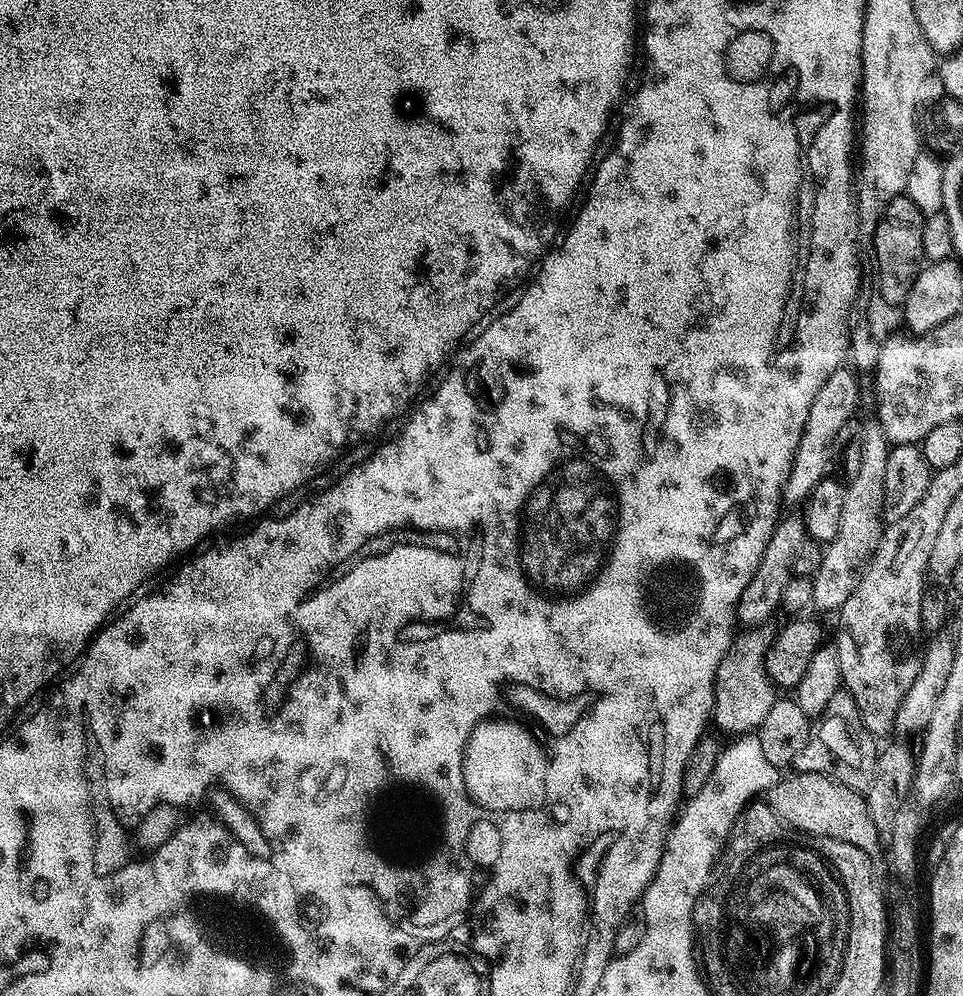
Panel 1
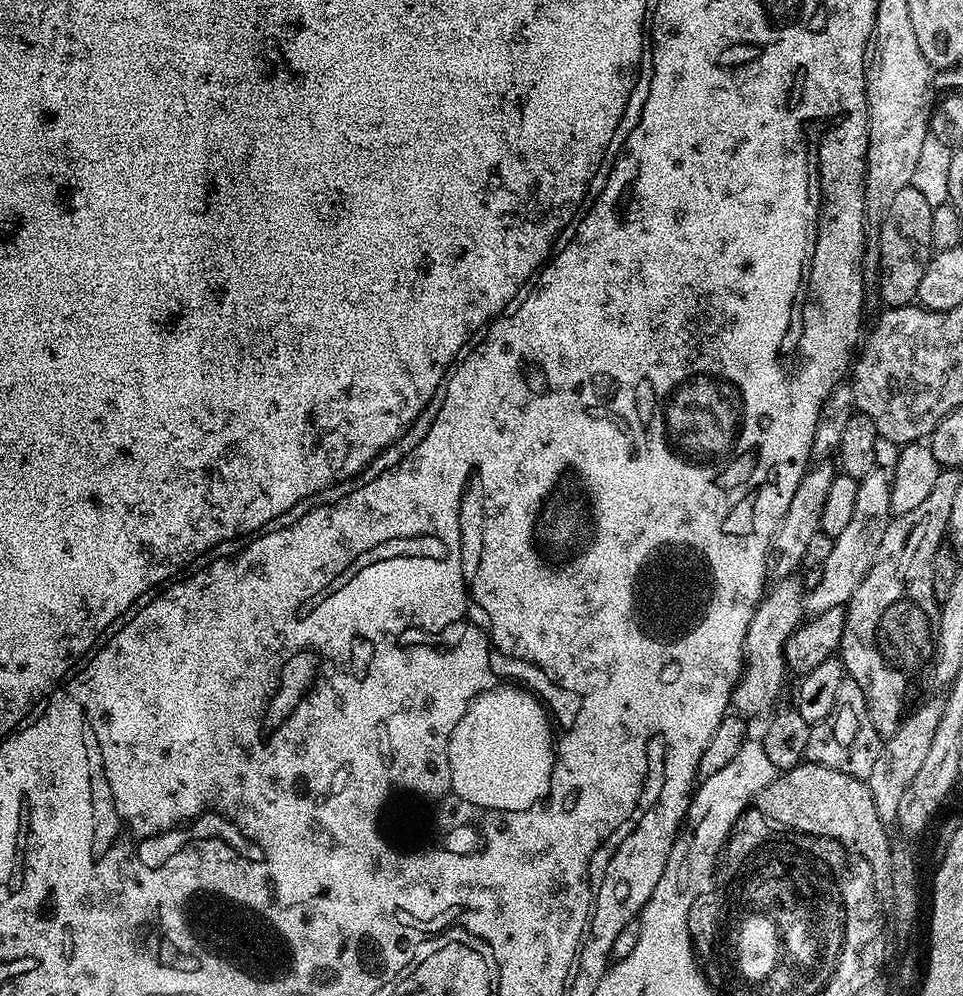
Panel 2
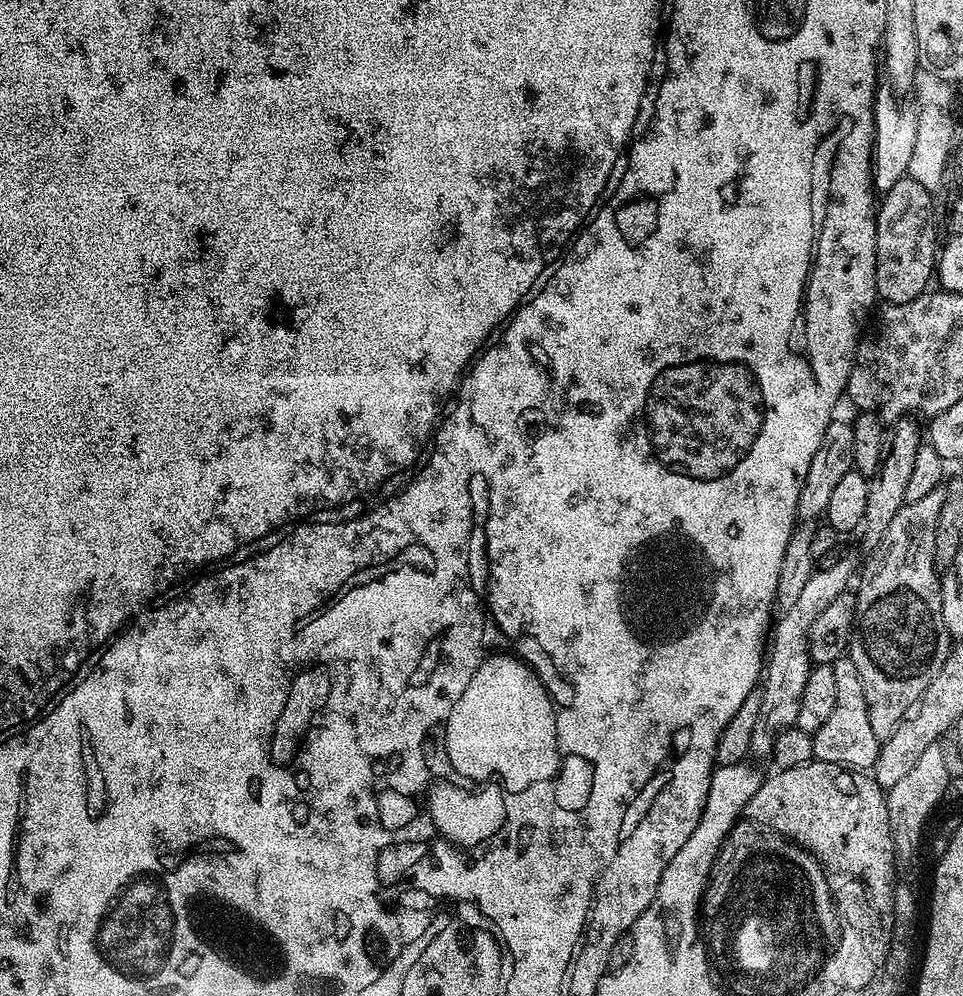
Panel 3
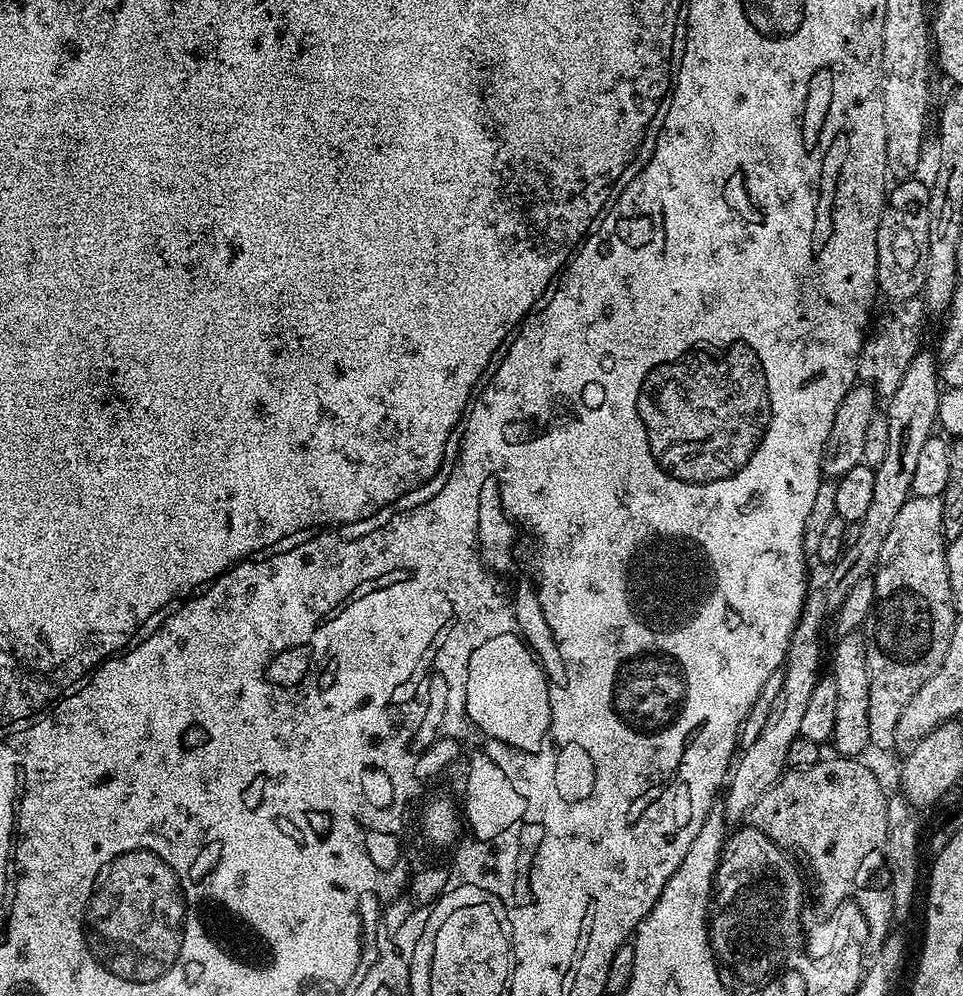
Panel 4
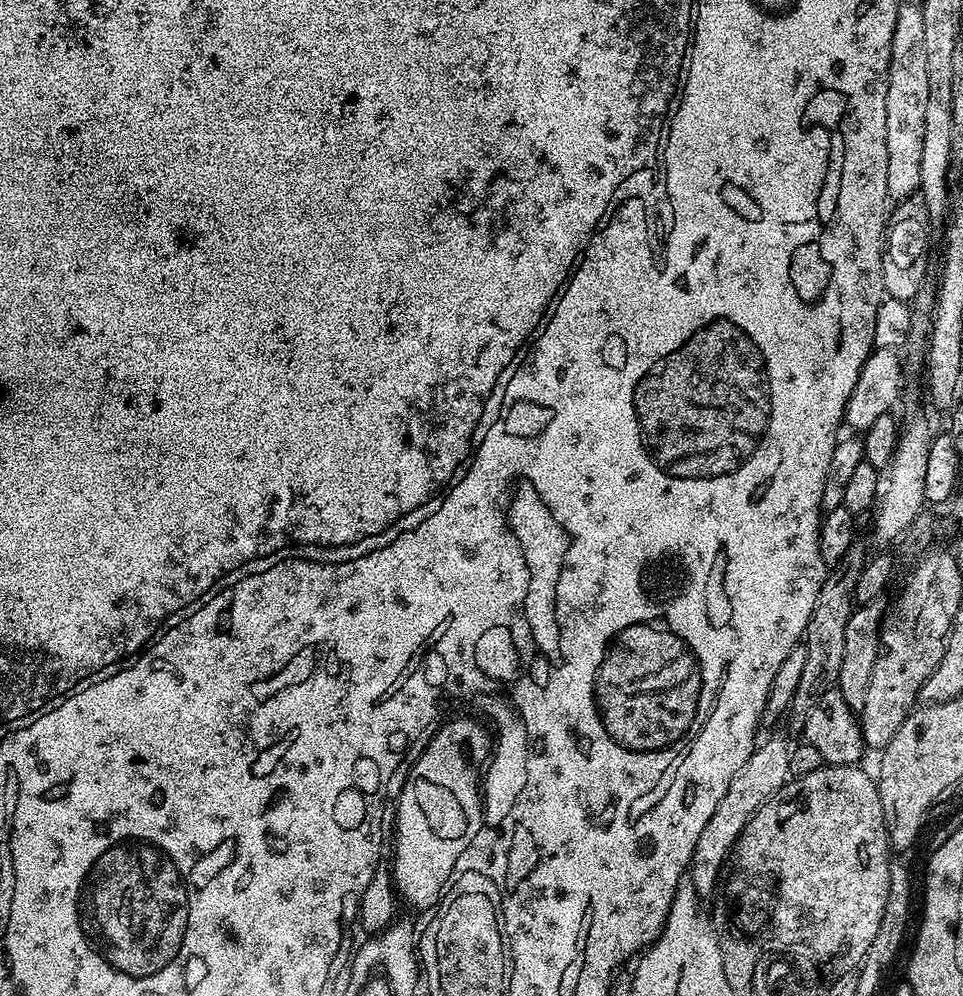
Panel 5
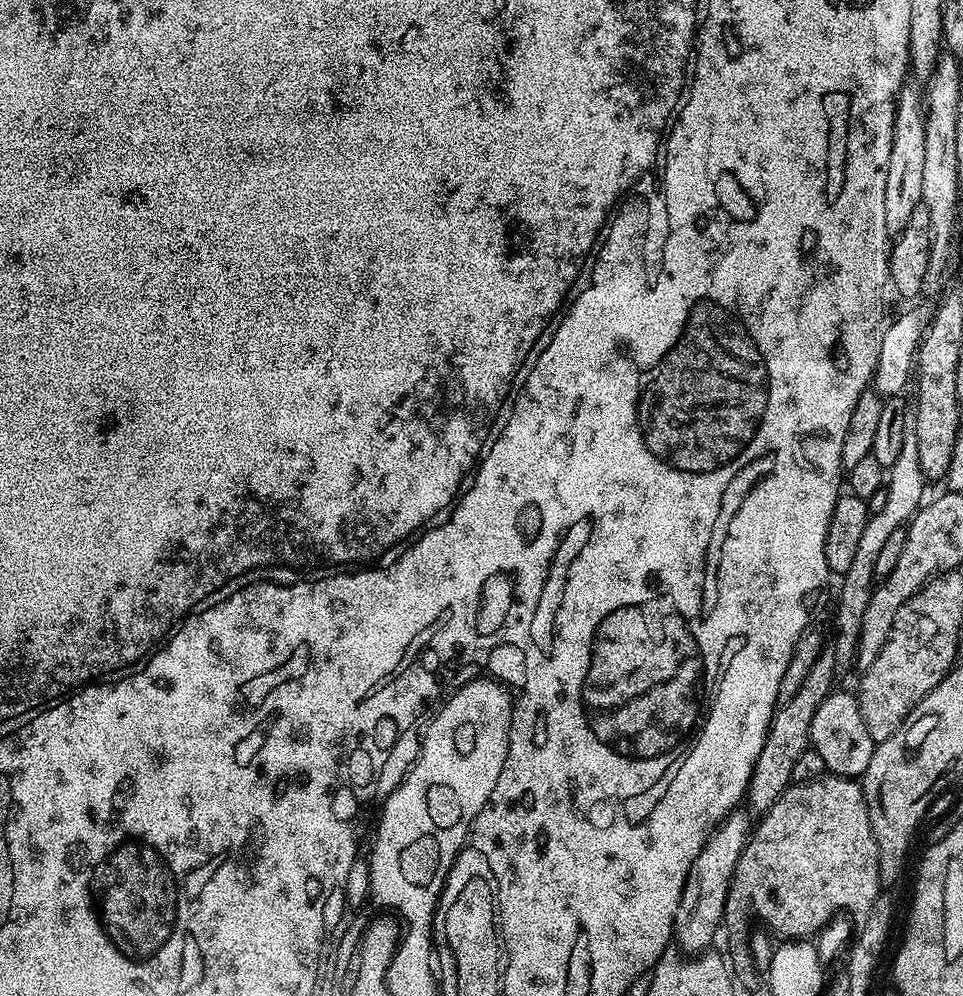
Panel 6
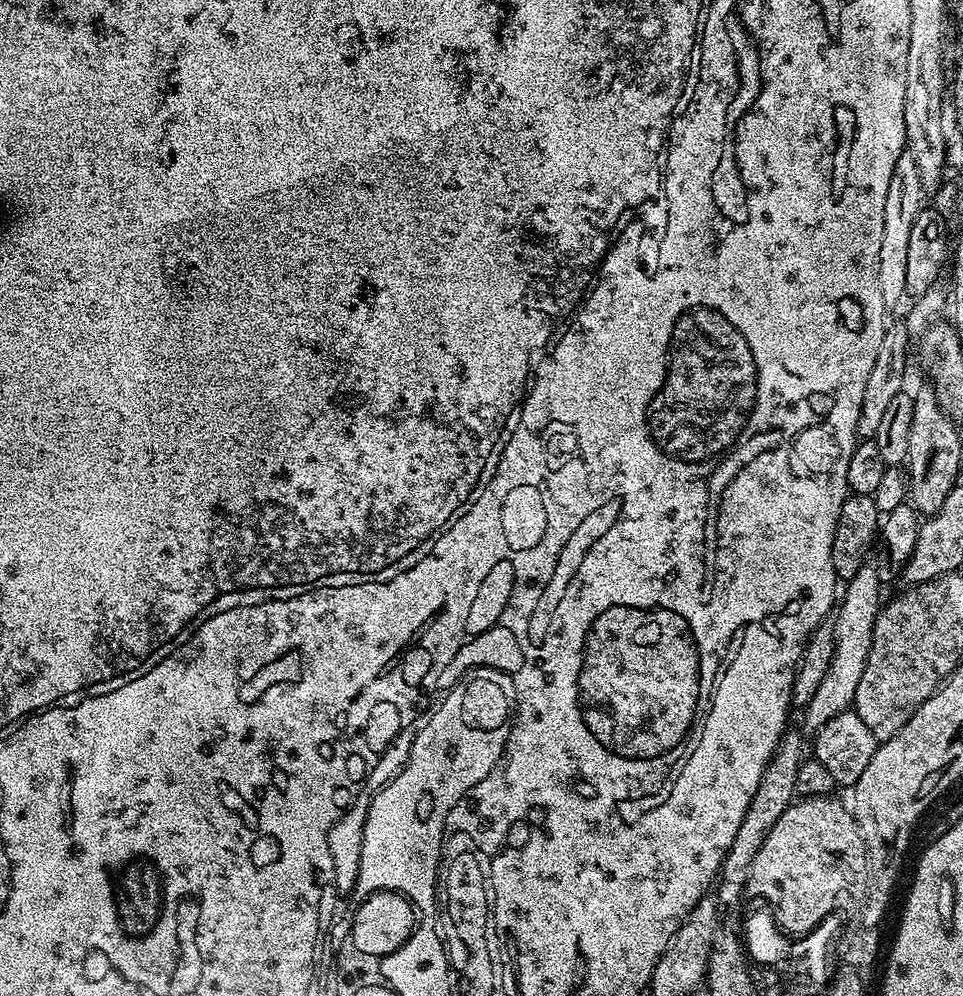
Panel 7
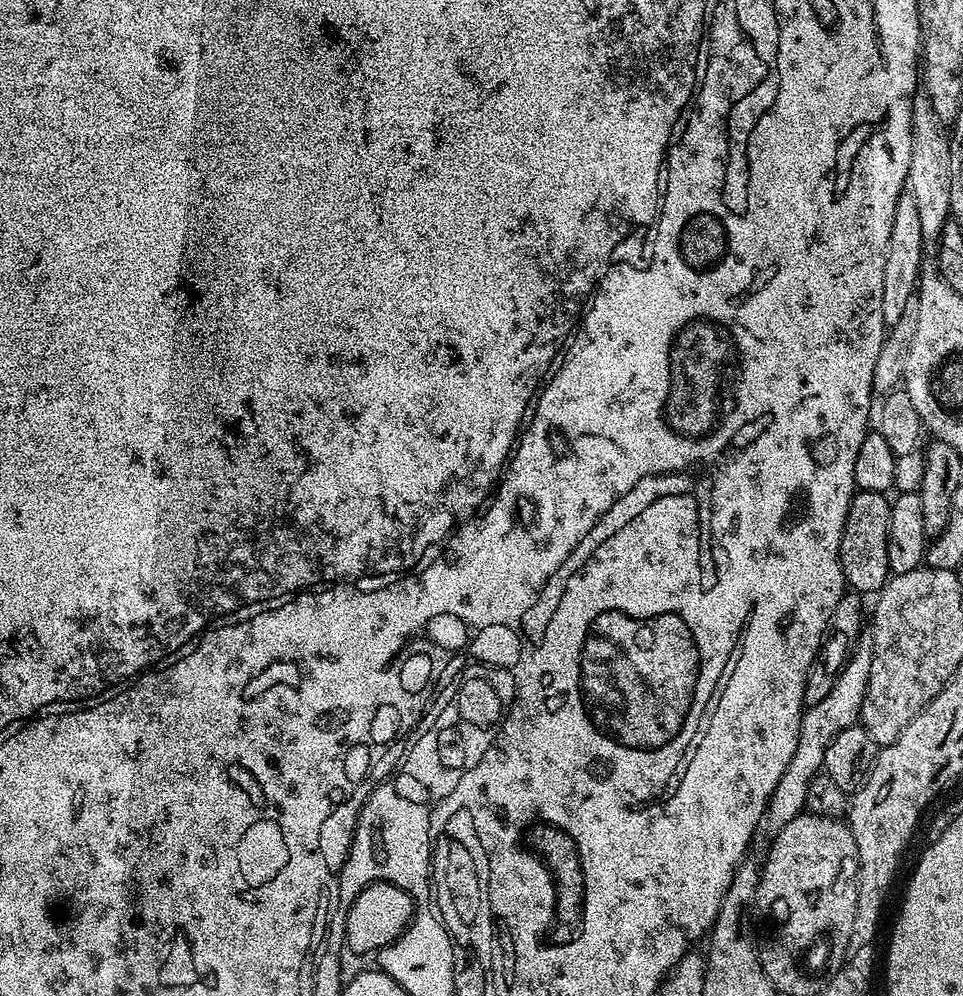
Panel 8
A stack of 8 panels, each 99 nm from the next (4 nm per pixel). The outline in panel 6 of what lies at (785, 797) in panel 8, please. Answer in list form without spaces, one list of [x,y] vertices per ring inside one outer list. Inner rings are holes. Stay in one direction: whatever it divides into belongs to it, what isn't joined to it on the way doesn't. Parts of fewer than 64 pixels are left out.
[[[909,426],[902,438],[902,451],[894,466],[886,472],[886,507],[878,514],[871,514],[866,522],[866,530],[862,539],[858,541],[858,550],[850,570],[843,573],[840,584],[840,597],[836,600],[836,663],[841,669],[852,668],[856,659],[856,643],[862,630],[862,614],[866,614],[866,602],[870,602],[874,587],[874,573],[878,566],[878,554],[882,551],[883,544],[890,539],[894,530],[904,528],[912,515],[925,503],[924,487],[926,481],[922,474],[922,466],[918,464],[918,438],[915,427]]]

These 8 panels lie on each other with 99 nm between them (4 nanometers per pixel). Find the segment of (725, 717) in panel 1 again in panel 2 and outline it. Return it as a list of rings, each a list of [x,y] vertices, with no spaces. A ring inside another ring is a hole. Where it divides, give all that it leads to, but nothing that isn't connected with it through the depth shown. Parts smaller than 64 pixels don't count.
[[[795,575],[786,576],[775,581],[777,584],[767,589],[766,595],[750,618],[750,626],[744,639],[744,667],[736,689],[732,692],[731,707],[745,717],[753,718],[776,696],[780,682],[786,677],[784,662],[784,643],[790,638],[795,628],[799,628],[805,619],[804,596],[802,584]]]

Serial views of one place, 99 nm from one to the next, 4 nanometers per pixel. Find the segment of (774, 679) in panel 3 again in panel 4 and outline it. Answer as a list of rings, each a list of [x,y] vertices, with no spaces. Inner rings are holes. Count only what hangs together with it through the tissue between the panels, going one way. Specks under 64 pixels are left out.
[[[812,594],[804,601],[800,621],[792,632],[782,665],[782,690],[778,690],[778,698],[774,698],[774,706],[770,706],[770,718],[766,718],[762,734],[754,738],[754,746],[743,749],[731,769],[722,805],[722,811],[729,821],[743,821],[758,802],[758,798],[762,798],[766,790],[773,788],[786,771],[786,750],[790,750],[790,742],[794,742],[800,735],[806,705],[810,703],[810,694],[814,694],[814,686],[822,678],[819,628],[824,622],[824,612],[826,613],[826,605],[823,595]]]

